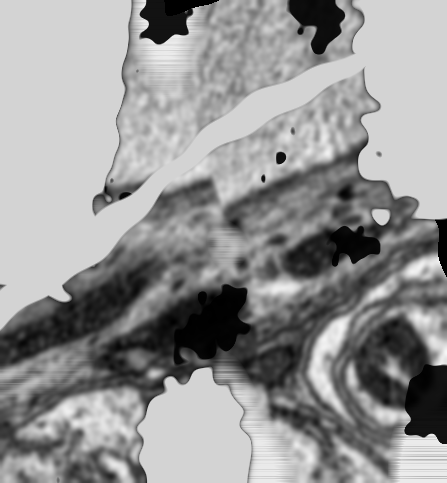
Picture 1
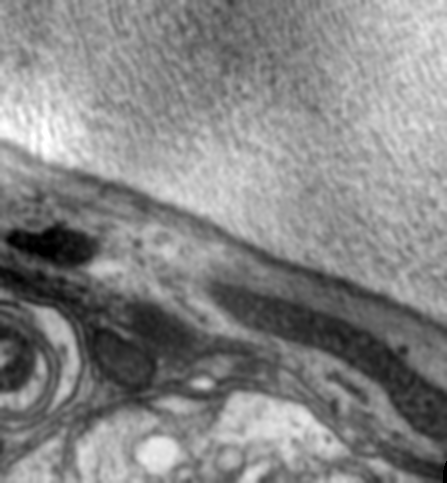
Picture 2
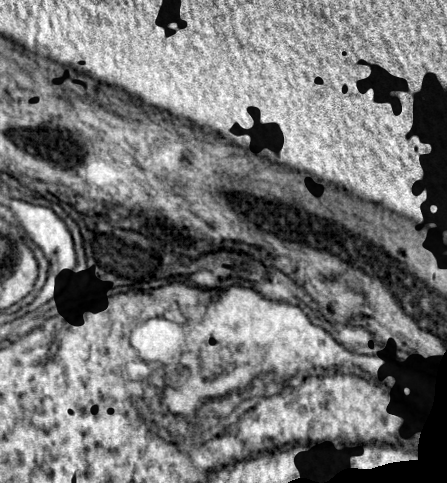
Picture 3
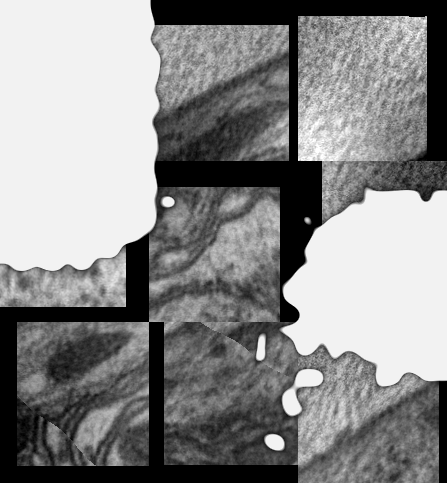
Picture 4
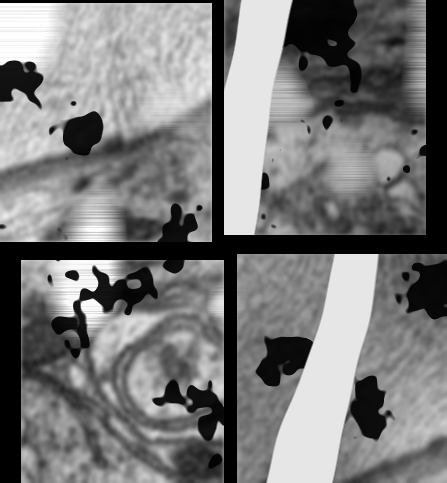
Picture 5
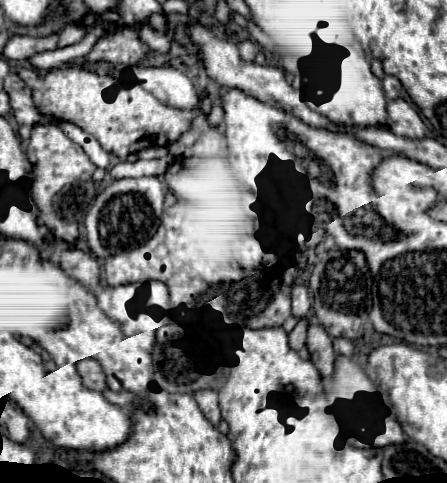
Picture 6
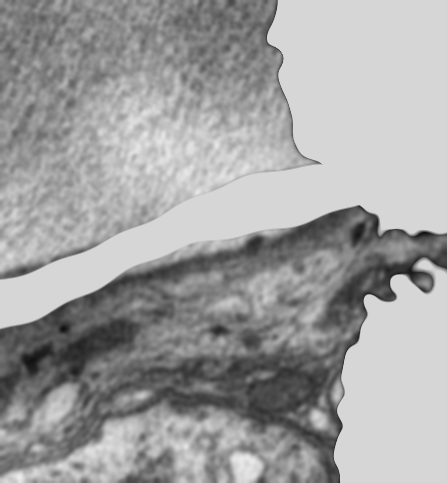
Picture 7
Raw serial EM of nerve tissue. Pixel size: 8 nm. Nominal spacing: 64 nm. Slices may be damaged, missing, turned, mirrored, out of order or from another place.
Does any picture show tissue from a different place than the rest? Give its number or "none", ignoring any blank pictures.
6

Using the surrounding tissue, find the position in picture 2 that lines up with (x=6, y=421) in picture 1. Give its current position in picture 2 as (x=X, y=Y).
(x=358, y=437)

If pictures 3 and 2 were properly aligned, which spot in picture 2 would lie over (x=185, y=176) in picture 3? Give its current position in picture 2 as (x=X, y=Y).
(x=182, y=269)

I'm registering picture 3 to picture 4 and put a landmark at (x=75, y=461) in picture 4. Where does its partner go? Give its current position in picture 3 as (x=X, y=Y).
(x=42, y=282)

